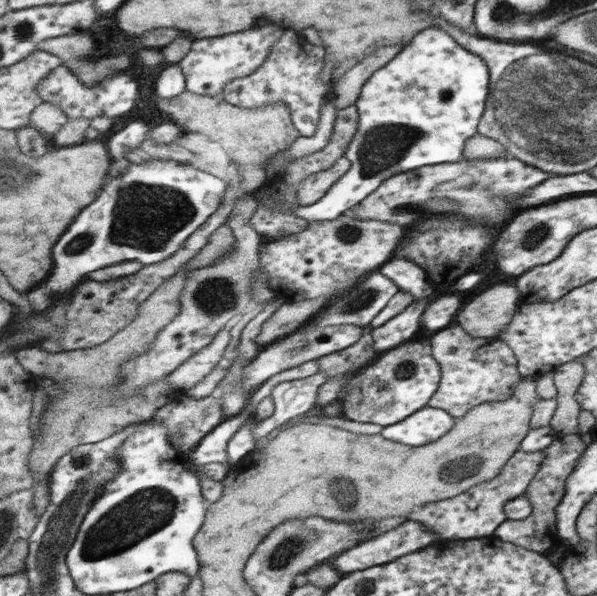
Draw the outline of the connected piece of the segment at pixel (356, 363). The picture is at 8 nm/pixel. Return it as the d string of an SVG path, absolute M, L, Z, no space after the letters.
M366 329L363 335L352 346L327 354L317 359L319 372L327 376L327 380L347 374L347 372L358 371L373 359L377 358L373 345L371 330Z

